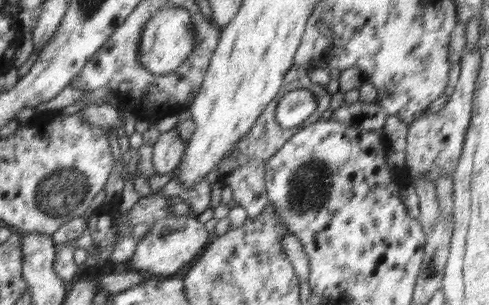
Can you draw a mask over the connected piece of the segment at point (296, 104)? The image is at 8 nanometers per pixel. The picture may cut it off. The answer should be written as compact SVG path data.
M308 88L288 91L280 100L275 110L275 119L280 128L294 128L302 124L316 110L318 102Z

